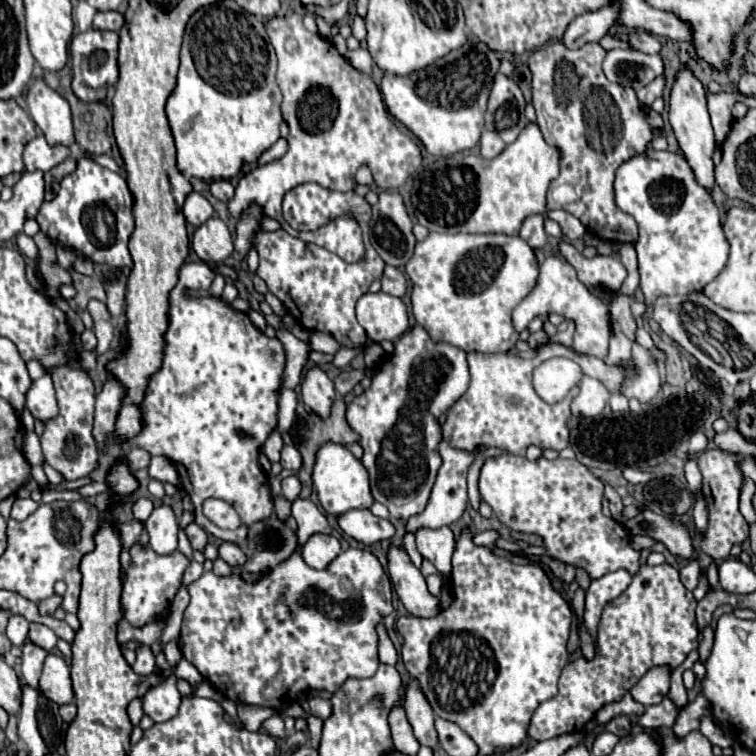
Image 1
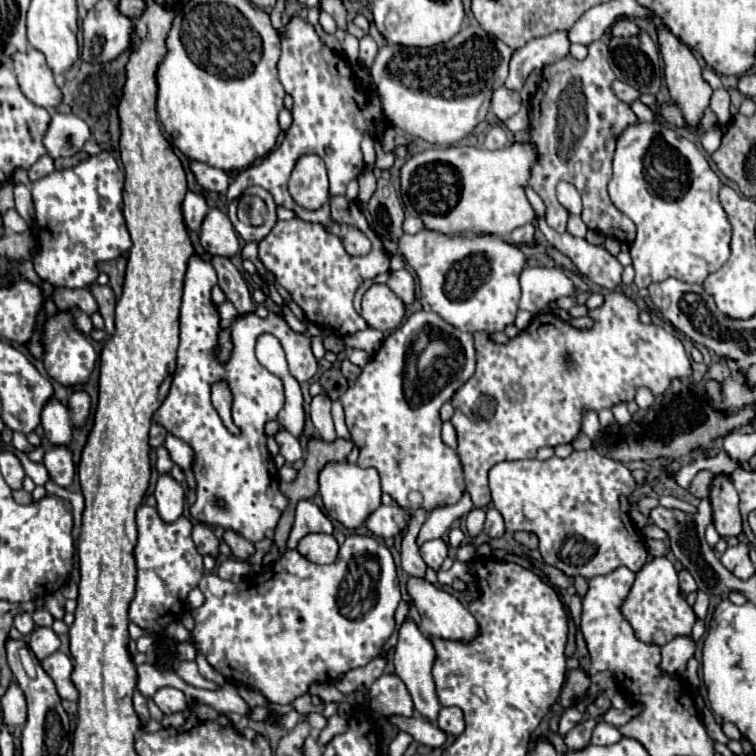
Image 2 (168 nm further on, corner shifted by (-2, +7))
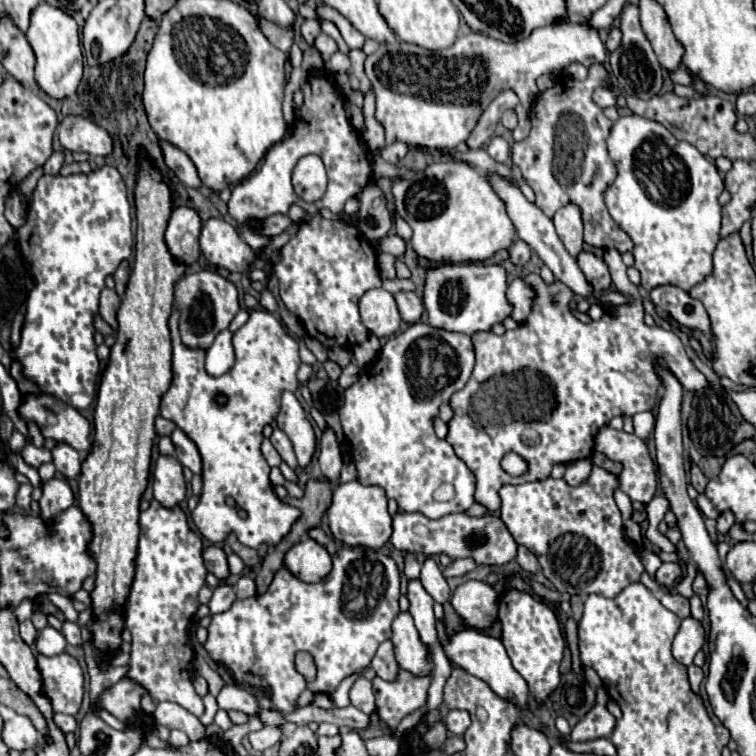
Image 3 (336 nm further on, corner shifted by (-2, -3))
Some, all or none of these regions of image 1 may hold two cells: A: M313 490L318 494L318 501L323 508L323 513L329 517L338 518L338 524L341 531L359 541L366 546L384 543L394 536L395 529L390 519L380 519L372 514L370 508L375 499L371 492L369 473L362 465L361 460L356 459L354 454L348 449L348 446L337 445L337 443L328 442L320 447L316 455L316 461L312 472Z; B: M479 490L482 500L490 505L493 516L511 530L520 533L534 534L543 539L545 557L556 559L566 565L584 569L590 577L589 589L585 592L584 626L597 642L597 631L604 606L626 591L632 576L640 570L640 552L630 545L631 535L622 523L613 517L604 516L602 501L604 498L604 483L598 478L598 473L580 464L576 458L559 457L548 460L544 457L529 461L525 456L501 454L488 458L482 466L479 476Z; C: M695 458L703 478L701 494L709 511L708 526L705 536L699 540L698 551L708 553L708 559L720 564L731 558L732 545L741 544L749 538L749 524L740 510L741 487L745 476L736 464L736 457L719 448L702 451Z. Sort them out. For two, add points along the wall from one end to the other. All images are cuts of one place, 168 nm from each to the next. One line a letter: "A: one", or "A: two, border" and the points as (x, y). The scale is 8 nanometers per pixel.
A: two, border (369, 509), (351, 508), (338, 518)
B: two, border (632, 575), (625, 568), (618, 568), (591, 580)
C: one

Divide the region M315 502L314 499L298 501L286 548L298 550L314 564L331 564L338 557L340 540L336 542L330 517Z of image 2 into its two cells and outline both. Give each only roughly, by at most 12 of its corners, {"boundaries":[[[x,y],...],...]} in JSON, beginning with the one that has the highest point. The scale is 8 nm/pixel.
{"boundaries":[[[314,499],[298,501],[286,542],[296,549],[307,534],[335,532]],[[336,534],[304,536],[296,550],[314,564],[336,561]]]}

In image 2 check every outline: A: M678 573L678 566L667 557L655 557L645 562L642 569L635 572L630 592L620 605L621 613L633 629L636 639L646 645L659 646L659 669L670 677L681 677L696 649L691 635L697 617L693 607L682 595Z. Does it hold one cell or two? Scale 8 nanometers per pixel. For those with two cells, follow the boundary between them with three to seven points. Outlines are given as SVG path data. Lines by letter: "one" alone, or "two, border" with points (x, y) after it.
A: two, border (690, 637), (674, 637), (660, 648)

